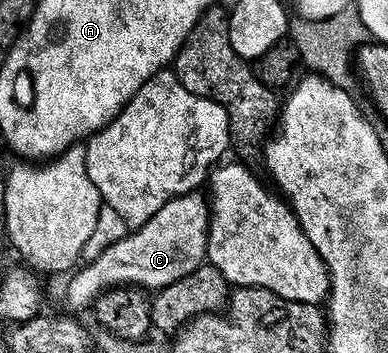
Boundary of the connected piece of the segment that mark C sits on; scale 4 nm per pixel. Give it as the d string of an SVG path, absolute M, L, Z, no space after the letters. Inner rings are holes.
M197 191L172 197L144 225L110 245L98 259L81 266L66 289L69 305L87 310L110 288L135 286L155 291L191 277L194 270L205 264L208 253L211 208L201 195Z

